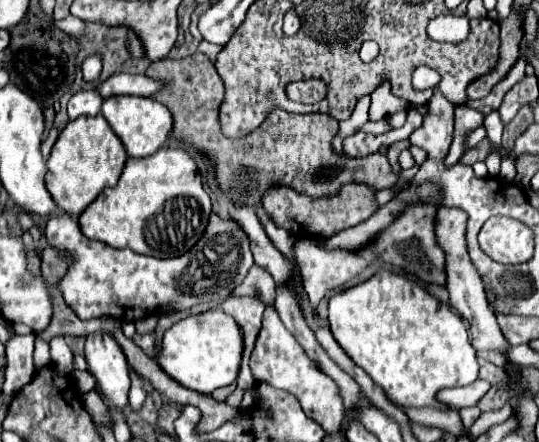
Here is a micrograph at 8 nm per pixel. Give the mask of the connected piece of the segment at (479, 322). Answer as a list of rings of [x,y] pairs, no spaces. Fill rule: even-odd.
[[[438,207],[436,209],[436,221],[434,221],[434,235],[438,241],[438,247],[442,247],[442,251],[446,253],[446,289],[450,293],[450,305],[468,319],[470,323],[470,333],[472,333],[472,345],[476,349],[498,349],[498,351],[506,351],[508,341],[504,339],[500,327],[496,325],[496,317],[488,307],[488,299],[484,293],[484,285],[482,279],[468,255],[468,247],[466,247],[466,215],[464,211],[456,209],[456,207]]]

